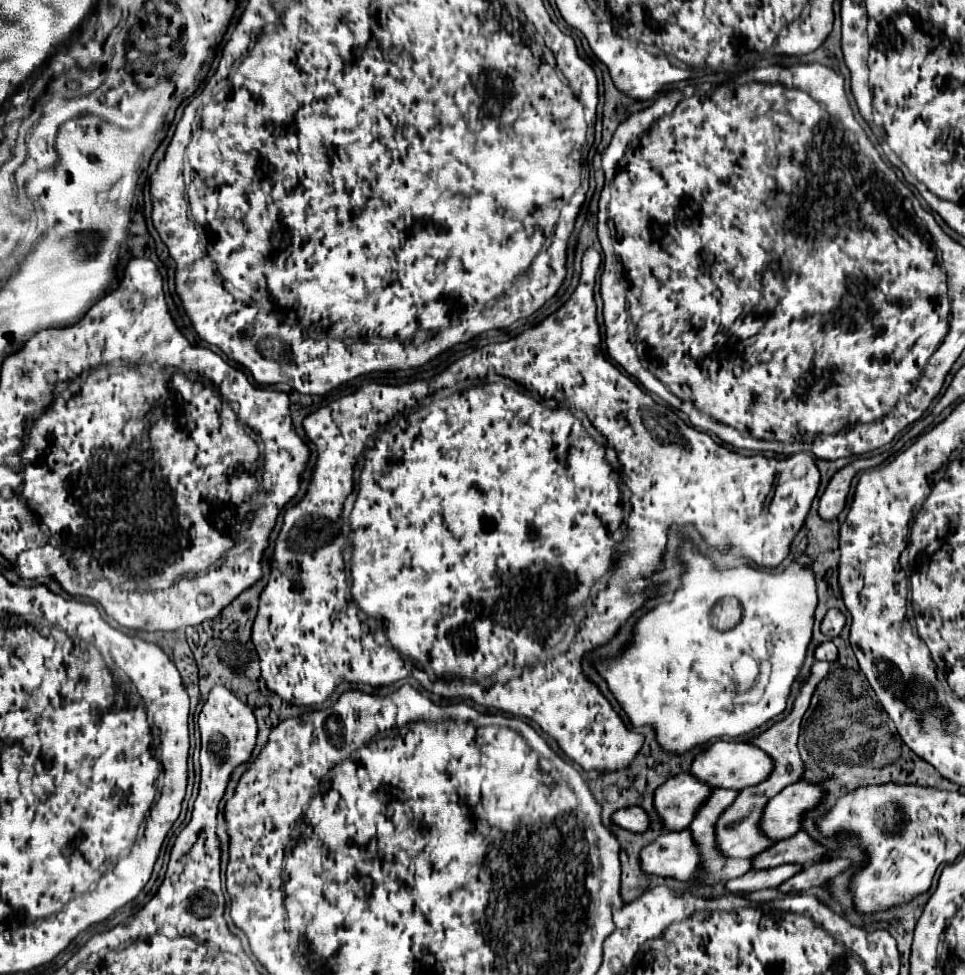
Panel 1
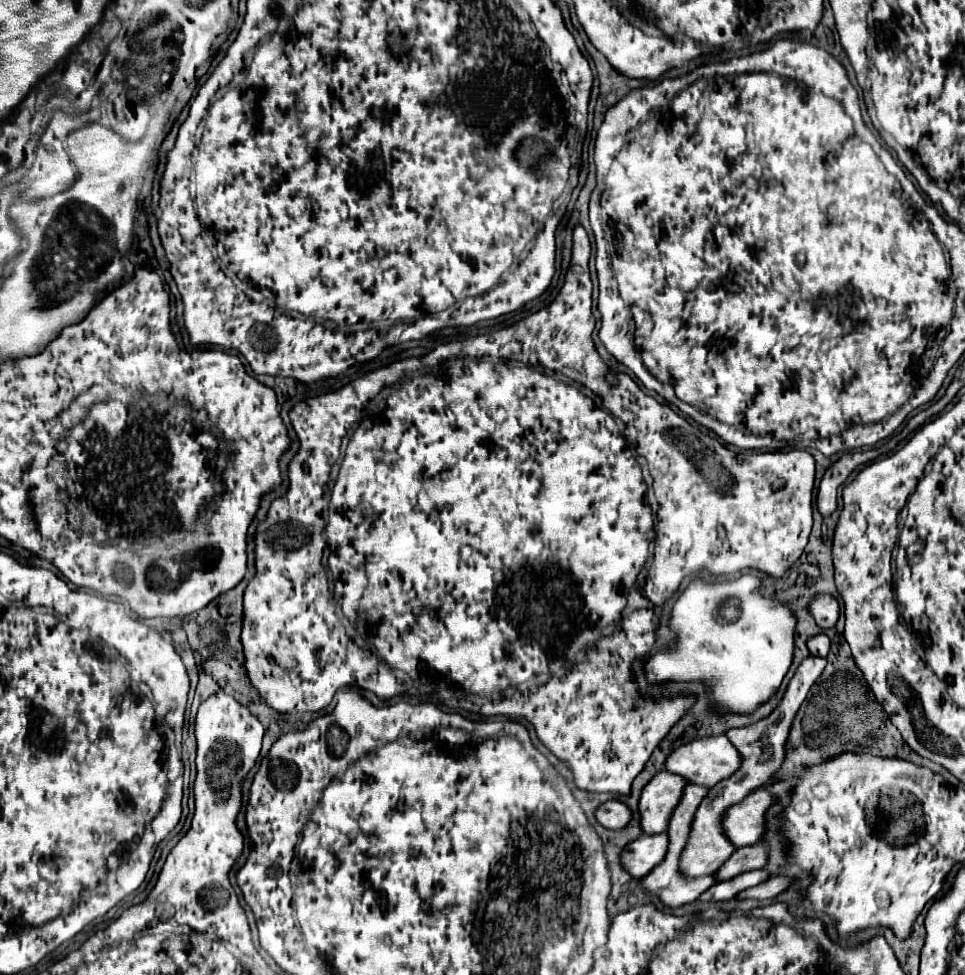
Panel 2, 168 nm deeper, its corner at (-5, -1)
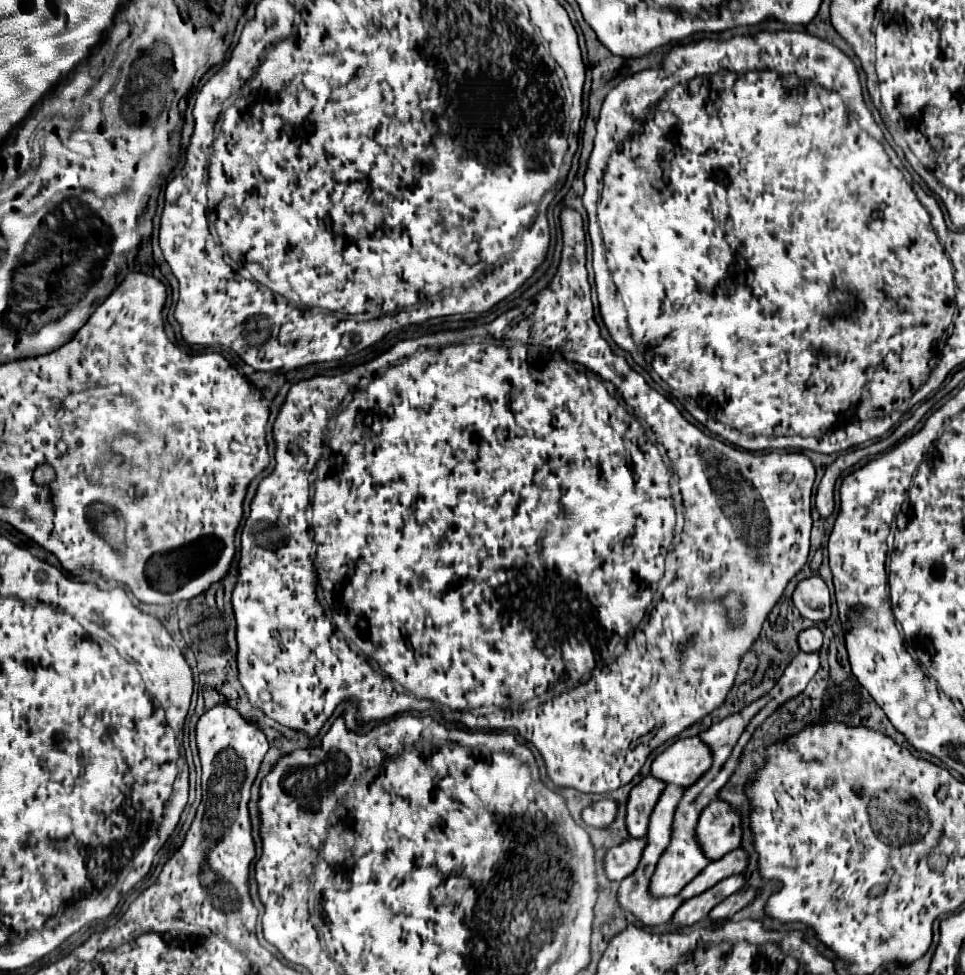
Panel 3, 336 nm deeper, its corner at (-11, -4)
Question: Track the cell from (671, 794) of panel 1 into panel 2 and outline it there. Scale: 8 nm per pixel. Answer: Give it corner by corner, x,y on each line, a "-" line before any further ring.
667,770
657,772
647,782
639,798
639,814
641,814
639,824
645,834
665,832
669,814
673,812
673,806
677,806
685,784
687,782
683,778
669,774

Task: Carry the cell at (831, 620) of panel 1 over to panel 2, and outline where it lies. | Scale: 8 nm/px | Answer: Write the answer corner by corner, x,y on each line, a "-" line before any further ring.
815,594
809,602
809,612
813,614
819,628
833,628
839,618
839,604
829,594

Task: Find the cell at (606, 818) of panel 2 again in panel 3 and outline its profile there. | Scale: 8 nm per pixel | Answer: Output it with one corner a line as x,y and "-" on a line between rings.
601,799
583,811
583,821
591,827
609,827
617,817
617,801

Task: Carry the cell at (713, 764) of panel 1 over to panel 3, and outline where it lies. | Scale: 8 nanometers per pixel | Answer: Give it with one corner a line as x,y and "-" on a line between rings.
689,737
675,741
657,755
651,765
651,775
667,783
691,787
711,769
711,763
711,747
699,737

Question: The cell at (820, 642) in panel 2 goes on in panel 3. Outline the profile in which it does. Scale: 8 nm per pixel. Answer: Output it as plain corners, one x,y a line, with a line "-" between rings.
809,627
799,633
799,647
805,653
819,653
823,647
823,633
817,627

